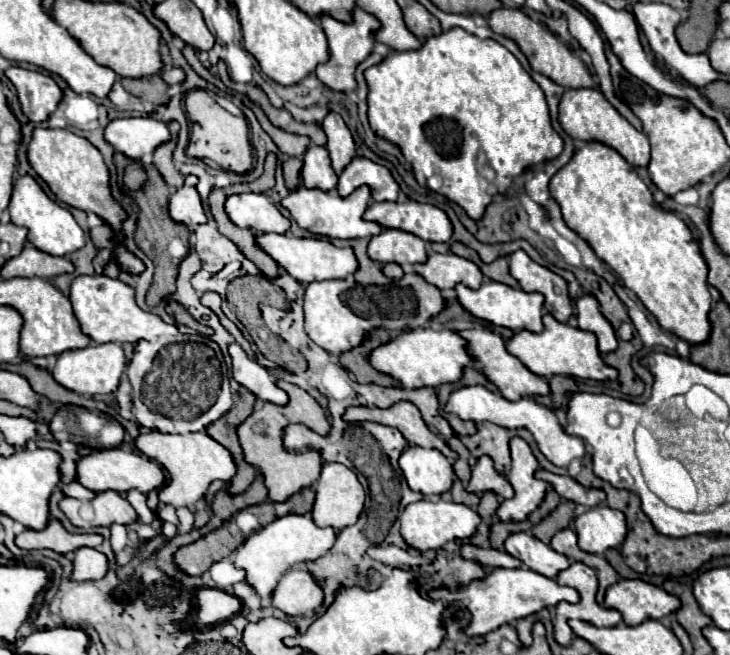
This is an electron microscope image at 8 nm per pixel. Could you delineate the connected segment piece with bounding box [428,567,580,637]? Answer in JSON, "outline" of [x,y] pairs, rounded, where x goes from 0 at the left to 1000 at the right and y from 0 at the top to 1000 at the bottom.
{"outline":[[[682,866],[671,878],[666,878],[660,884],[649,884],[641,893],[630,893],[625,899],[611,899],[611,896],[592,899],[586,908],[592,915],[604,916],[608,927],[614,927],[614,930],[641,930],[644,933],[647,945],[636,957],[636,966],[641,973],[671,966],[690,951],[704,954],[710,945],[723,942],[723,939],[729,939],[745,927],[756,927],[767,918],[778,918],[778,921],[795,918],[789,899],[764,893],[759,884],[751,884],[734,872],[715,869],[715,866],[712,869]]]}

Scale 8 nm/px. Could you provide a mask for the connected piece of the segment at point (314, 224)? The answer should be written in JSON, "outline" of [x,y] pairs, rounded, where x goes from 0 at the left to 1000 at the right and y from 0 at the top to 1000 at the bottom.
{"outline":[[[411,282],[403,289],[395,301],[386,304],[386,316],[397,322],[397,328],[405,334],[405,340],[430,356],[430,359],[444,359],[444,362],[463,362],[463,365],[485,365],[485,362],[512,362],[523,353],[518,340],[499,337],[499,322],[507,310],[507,289],[501,282],[490,285],[482,298],[466,301],[463,295],[447,295],[438,289],[422,289]]]}

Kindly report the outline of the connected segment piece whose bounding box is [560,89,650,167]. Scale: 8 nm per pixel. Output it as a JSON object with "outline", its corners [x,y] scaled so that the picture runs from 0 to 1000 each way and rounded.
{"outline":[[[775,136],[767,154],[767,191],[784,212],[819,215],[844,227],[868,255],[885,255],[890,249],[888,209],[871,200],[819,136]]]}

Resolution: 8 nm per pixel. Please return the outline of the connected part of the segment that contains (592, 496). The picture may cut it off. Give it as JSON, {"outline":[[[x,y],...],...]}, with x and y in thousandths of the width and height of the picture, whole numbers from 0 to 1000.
{"outline":[[[737,716],[734,719],[734,728],[742,731],[742,734],[751,734],[762,753],[778,765],[786,765],[792,771],[800,771],[800,774],[816,774],[822,768],[830,765],[830,753],[825,747],[808,747],[808,744],[800,744],[795,740],[792,734],[786,734],[784,728],[778,725],[759,725],[753,719],[745,719],[745,716]]]}

